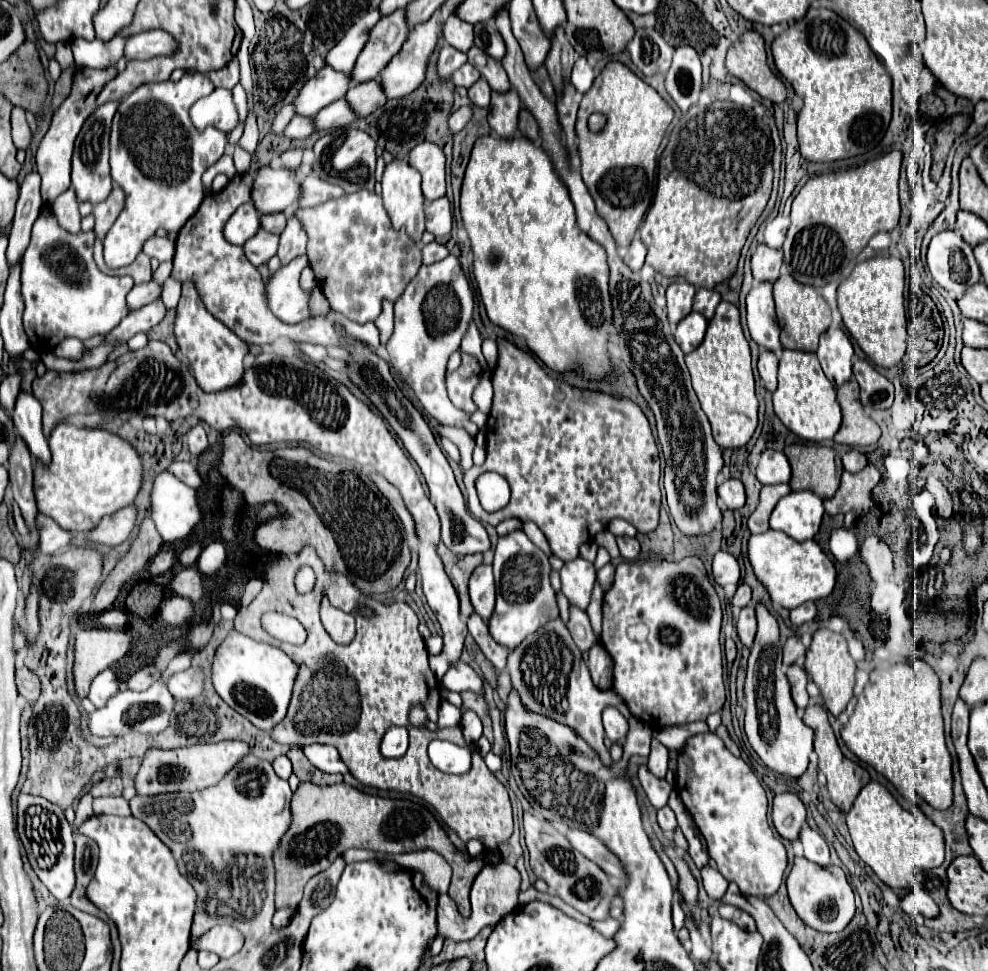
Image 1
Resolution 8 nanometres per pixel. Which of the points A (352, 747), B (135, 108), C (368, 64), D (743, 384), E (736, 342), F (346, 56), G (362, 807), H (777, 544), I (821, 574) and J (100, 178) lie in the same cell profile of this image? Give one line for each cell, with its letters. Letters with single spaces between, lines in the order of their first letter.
A
B
C
D E
F
G
H I
J

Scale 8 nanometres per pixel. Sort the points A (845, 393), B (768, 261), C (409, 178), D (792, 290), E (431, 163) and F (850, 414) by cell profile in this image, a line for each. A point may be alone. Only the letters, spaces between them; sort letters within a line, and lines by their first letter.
A F
B
C
D
E

